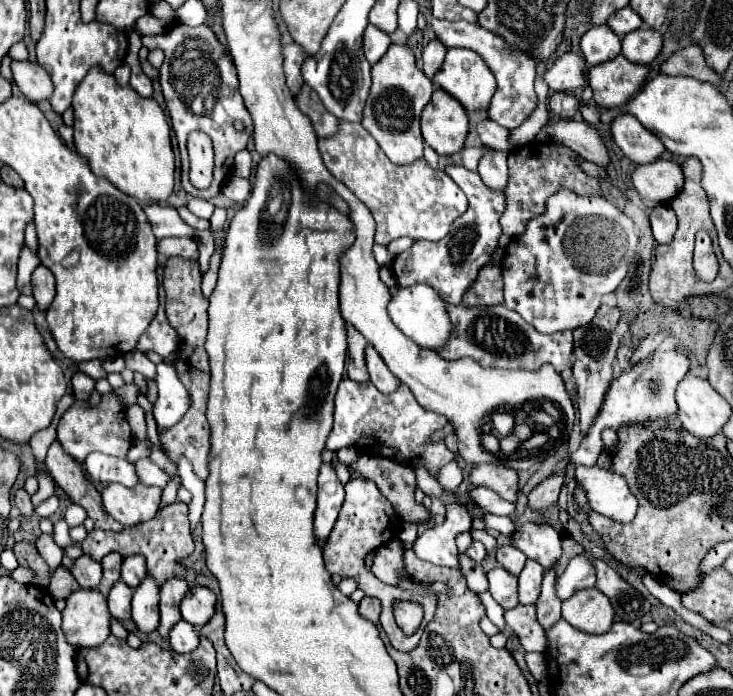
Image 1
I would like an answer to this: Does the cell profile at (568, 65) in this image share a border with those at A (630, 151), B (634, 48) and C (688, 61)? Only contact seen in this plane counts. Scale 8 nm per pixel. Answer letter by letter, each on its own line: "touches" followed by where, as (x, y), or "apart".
A: apart
B: apart
C: apart

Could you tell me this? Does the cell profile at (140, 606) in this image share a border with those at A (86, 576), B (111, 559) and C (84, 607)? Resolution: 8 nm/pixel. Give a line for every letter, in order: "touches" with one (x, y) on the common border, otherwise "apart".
A: apart
B: apart
C: apart

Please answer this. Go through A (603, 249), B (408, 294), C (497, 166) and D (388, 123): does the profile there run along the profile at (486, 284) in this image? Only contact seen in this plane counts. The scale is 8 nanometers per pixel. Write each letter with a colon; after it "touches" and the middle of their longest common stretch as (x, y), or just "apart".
A: touches (502, 283)
B: apart
C: apart
D: apart

